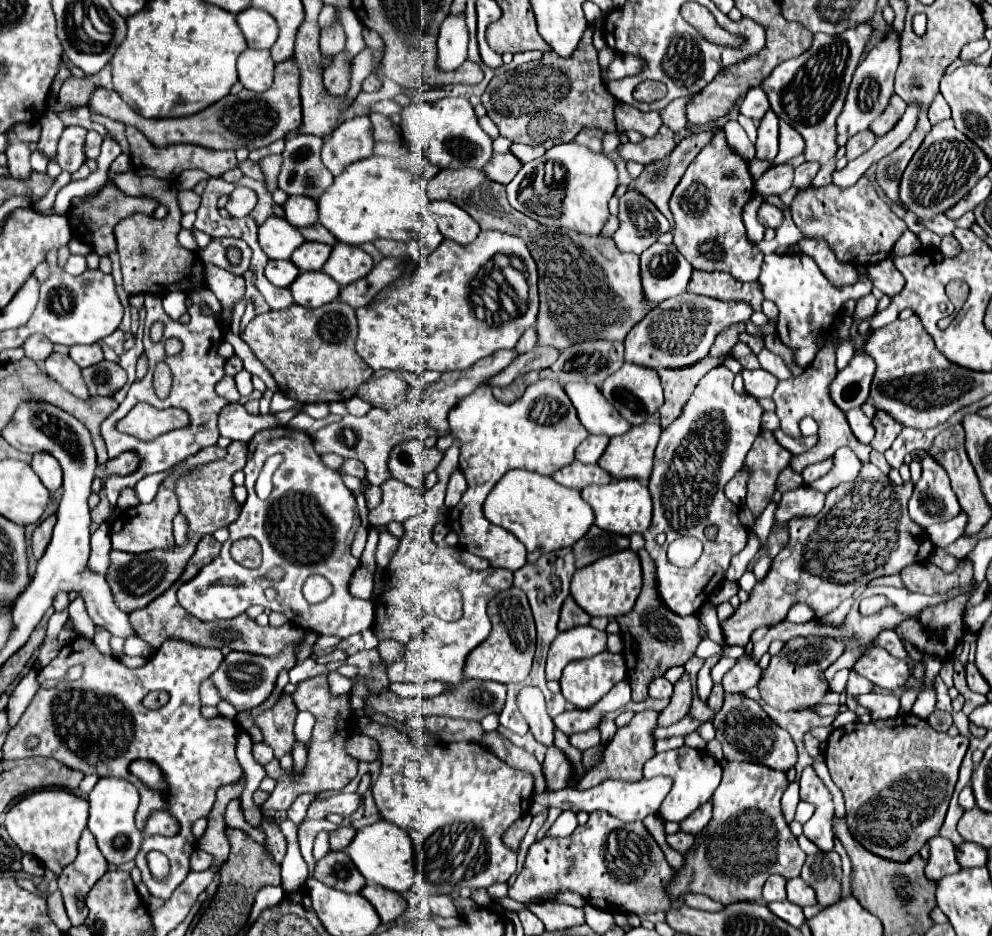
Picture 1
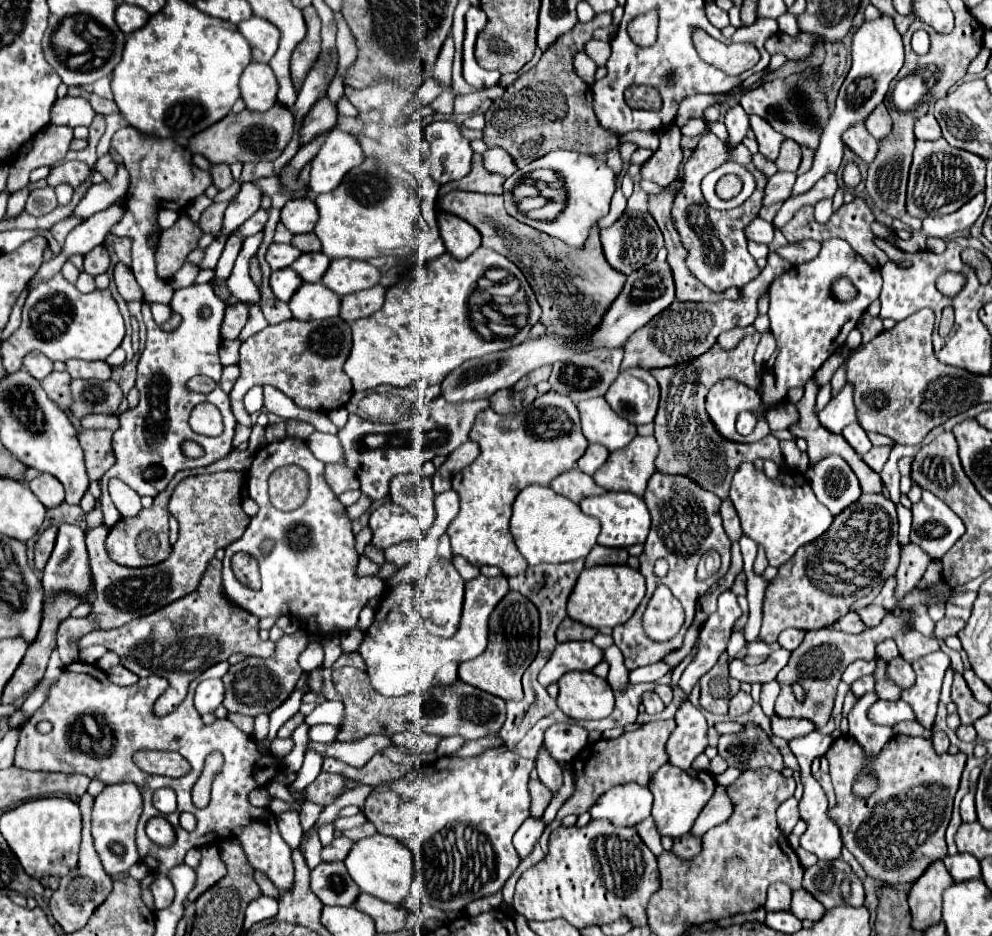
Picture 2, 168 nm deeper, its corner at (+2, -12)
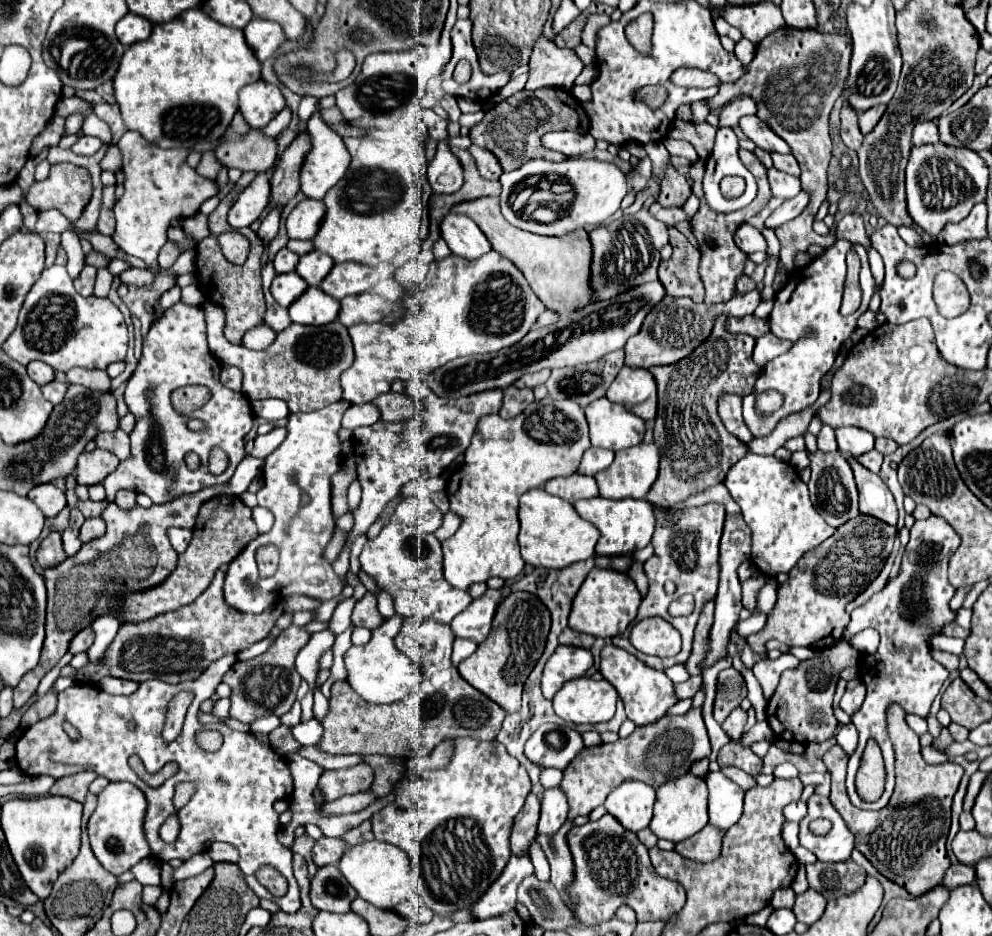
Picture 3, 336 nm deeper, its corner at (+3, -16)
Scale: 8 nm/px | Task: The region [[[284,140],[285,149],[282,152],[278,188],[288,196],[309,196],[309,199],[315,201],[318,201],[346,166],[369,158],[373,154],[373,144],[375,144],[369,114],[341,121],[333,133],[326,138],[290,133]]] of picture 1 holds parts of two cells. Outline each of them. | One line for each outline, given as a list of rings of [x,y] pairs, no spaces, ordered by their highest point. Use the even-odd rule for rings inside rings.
[[[368,115],[356,116],[341,121],[333,133],[324,139],[321,161],[333,176],[339,176],[343,169],[373,154],[372,122]]]
[[[290,133],[285,140],[282,152],[282,166],[278,176],[278,188],[288,196],[303,195],[318,201],[323,192],[333,184],[335,177],[321,161],[321,149],[324,137],[308,134]]]

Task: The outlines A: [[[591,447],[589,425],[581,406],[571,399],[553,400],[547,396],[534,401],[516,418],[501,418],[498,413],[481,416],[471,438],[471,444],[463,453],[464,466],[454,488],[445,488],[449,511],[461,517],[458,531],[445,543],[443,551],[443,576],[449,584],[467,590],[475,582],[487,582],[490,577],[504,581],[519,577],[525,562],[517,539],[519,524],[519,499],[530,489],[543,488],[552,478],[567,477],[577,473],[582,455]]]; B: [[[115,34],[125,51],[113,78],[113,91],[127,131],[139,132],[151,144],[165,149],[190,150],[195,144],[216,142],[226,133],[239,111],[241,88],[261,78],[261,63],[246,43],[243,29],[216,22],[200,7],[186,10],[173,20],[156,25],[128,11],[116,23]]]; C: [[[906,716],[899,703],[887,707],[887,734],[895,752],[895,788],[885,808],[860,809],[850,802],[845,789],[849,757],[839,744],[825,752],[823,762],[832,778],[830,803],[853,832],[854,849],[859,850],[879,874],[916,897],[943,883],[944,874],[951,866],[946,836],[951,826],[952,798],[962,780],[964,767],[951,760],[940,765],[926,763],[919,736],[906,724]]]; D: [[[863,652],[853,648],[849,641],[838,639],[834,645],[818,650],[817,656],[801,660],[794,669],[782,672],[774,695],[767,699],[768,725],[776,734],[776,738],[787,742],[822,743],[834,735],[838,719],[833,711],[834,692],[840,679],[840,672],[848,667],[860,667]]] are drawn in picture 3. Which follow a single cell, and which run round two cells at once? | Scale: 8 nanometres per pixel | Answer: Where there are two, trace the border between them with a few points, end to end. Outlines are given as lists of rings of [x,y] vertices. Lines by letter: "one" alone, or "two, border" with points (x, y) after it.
A: one
B: two, border (153, 25), (147, 37), (125, 47)
C: one
D: one

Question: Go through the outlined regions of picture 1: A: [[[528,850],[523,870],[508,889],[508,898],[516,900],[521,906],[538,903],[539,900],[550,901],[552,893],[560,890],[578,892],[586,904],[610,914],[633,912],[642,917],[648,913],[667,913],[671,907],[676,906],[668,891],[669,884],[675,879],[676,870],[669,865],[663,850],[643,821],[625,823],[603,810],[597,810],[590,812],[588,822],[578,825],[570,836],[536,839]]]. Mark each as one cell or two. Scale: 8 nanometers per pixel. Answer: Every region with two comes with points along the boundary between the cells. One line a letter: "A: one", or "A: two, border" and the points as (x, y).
A: one

